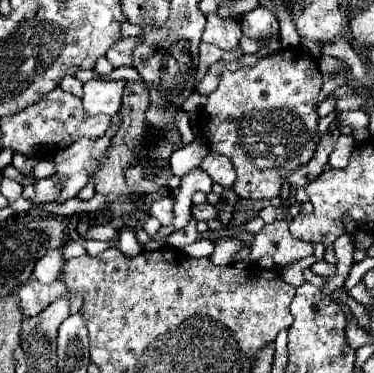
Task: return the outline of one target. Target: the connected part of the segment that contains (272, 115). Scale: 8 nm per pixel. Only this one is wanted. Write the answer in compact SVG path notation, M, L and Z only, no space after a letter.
M299 49L281 51L267 55L251 67L239 67L235 71L223 71L219 75L217 89L205 99L205 105L199 109L199 129L205 137L203 141L217 153L225 155L237 179L233 191L243 199L273 199L279 197L281 183L295 169L309 163L315 145L317 145L317 95L321 91L321 73L317 61Z

